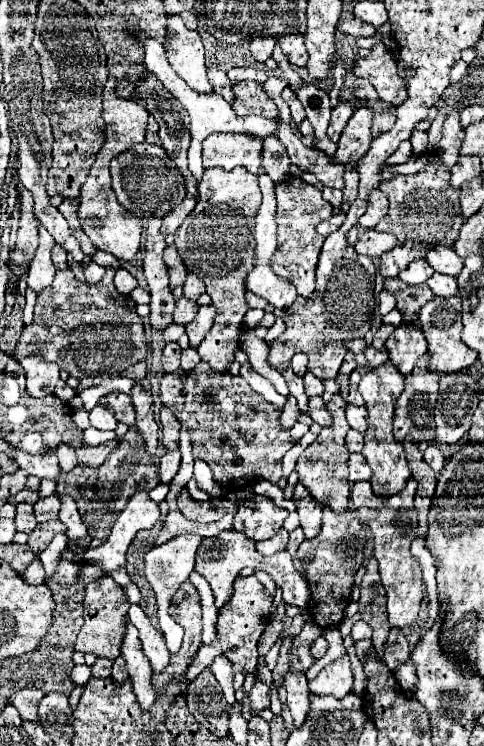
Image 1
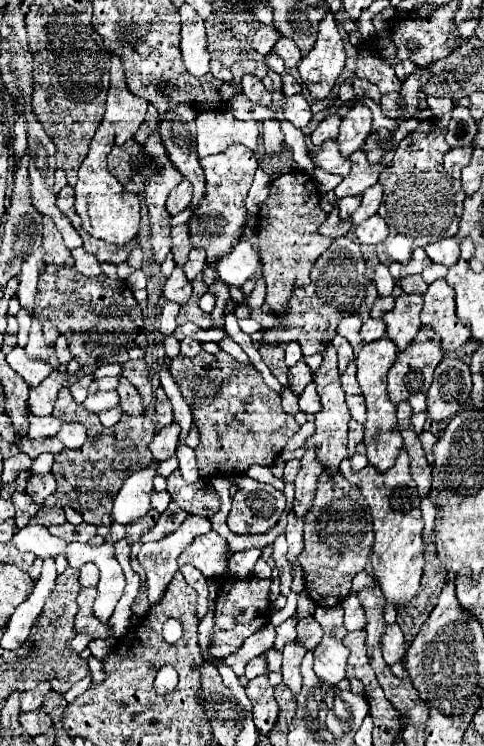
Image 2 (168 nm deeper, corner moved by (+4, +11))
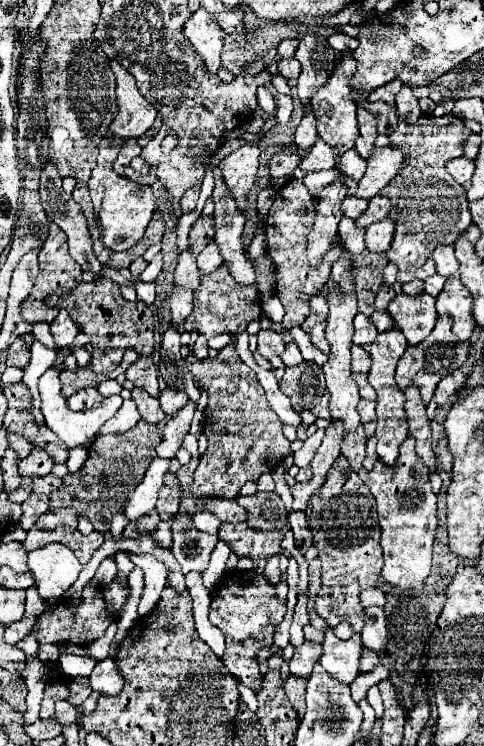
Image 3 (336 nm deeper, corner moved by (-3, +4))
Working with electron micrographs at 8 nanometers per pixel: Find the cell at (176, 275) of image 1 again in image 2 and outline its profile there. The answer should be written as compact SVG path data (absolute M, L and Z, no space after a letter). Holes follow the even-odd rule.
M180 224L172 228L172 248L173 259L176 265L183 266L187 260L192 242L190 242L190 232L188 232L188 224Z

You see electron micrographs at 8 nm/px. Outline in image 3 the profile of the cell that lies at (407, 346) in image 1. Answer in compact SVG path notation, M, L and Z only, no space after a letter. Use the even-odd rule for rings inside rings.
M401 293L389 303L387 311L401 333L407 337L409 345L421 343L433 331L437 321L435 297L427 293L419 293L413 297Z

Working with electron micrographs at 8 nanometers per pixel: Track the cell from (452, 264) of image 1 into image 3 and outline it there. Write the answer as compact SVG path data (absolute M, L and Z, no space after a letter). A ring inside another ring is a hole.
M439 245L433 251L433 261L437 265L437 273L443 275L443 277L451 277L457 271L457 267L459 267L451 245Z

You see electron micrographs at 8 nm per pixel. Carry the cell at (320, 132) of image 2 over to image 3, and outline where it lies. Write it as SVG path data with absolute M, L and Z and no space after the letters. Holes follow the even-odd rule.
M319 139L309 155L301 161L301 167L305 171L321 171L321 169L333 169L335 167L335 161L337 161L337 149L327 145L323 139Z

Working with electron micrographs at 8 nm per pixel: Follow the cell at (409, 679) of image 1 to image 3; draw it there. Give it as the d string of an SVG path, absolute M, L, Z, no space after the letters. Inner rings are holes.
M367 607L365 609L365 627L361 631L363 645L377 651L385 653L385 647L389 643L387 635L387 619L383 607Z

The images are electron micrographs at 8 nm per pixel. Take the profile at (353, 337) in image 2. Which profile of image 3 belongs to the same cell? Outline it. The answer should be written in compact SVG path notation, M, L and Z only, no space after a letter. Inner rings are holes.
M357 313L353 325L355 325L353 343L355 343L355 345L361 345L361 347L371 345L373 339L377 337L377 331L375 331L375 325L369 321L369 317L363 315L363 313Z

